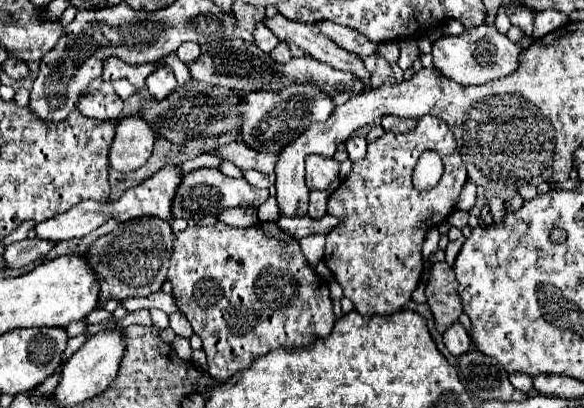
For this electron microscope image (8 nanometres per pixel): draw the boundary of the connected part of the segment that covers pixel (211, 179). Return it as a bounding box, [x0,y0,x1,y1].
[173,168,269,218]

